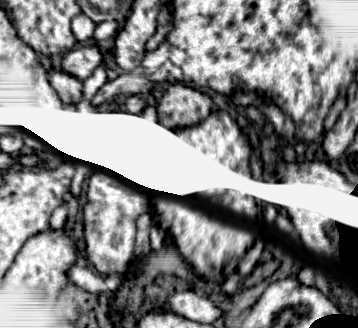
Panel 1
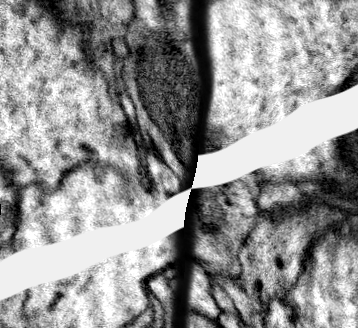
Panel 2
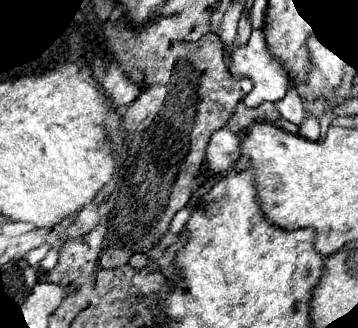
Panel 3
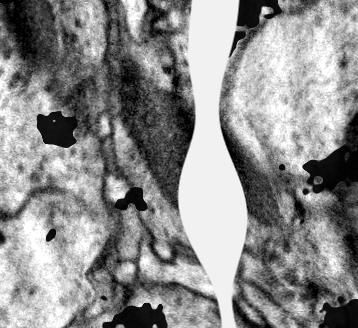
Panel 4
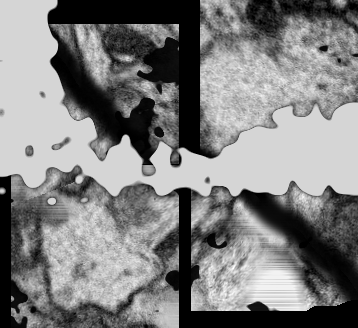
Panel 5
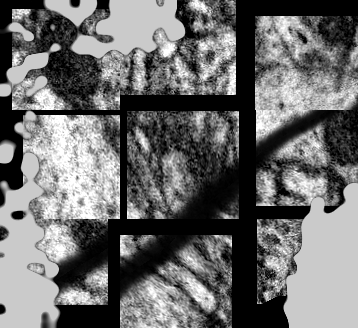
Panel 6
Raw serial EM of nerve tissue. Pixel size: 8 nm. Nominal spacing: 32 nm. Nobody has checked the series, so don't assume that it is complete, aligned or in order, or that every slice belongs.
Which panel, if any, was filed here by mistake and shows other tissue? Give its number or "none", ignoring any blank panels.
1

